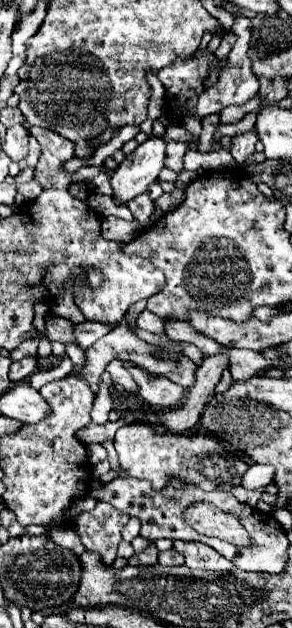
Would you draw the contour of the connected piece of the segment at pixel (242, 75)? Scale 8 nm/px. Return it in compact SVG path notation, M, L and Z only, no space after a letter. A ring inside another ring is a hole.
M238 17L236 23L232 25L232 31L238 35L238 41L234 43L234 47L228 55L230 65L220 71L218 81L208 91L204 91L204 95L198 99L198 117L206 117L210 113L220 113L222 109L226 109L230 105L244 105L248 99L252 99L258 93L260 85L258 85L256 75L252 73L252 65L250 65L250 59L246 55L248 41L250 41L250 19Z

